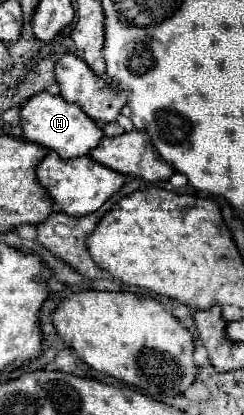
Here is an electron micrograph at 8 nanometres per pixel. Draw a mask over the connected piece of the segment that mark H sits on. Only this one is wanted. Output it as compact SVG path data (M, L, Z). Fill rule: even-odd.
M41 91L33 95L19 111L21 117L21 129L23 129L23 139L37 143L49 151L55 151L63 159L71 157L81 157L87 155L93 147L103 137L103 131L95 125L93 119L89 119L79 105L65 103L59 95L51 95L47 91Z

